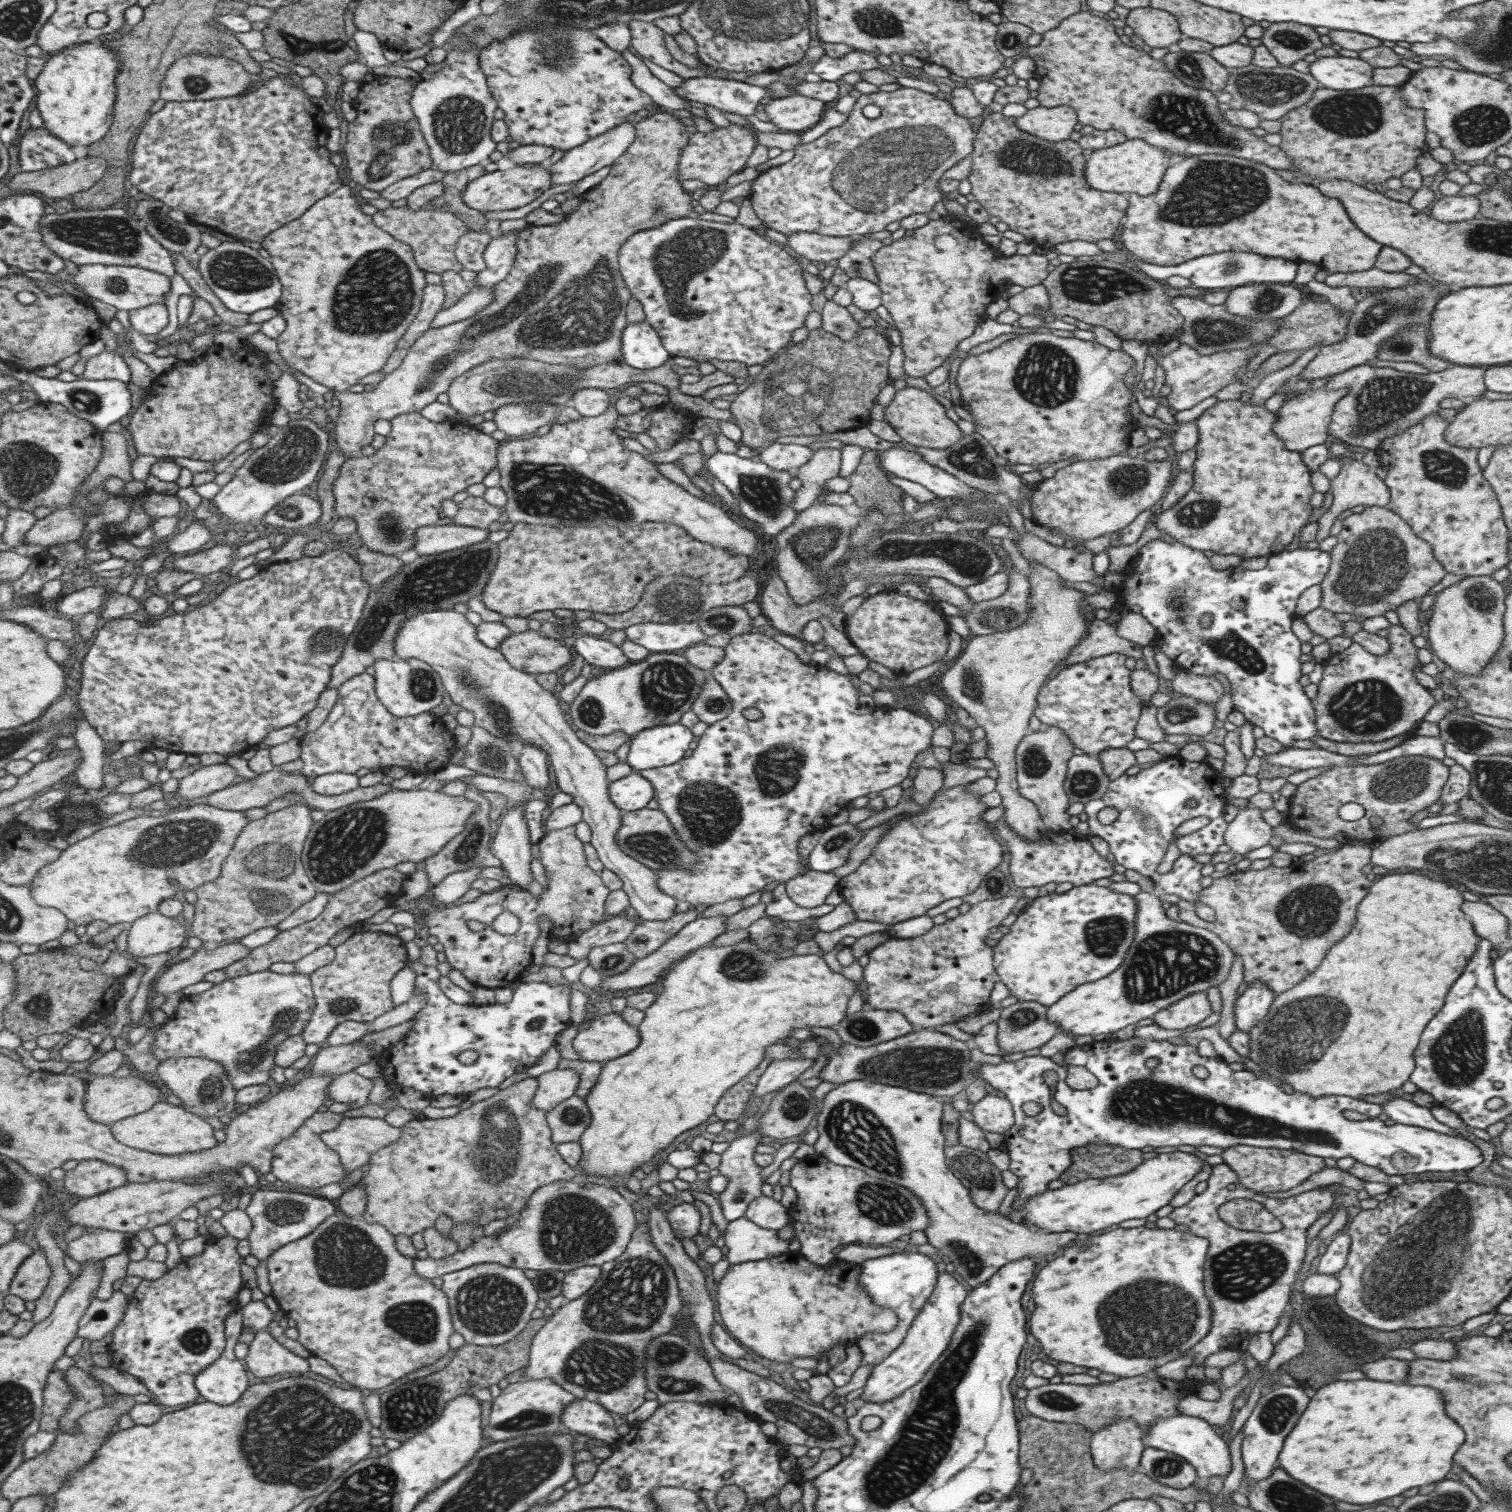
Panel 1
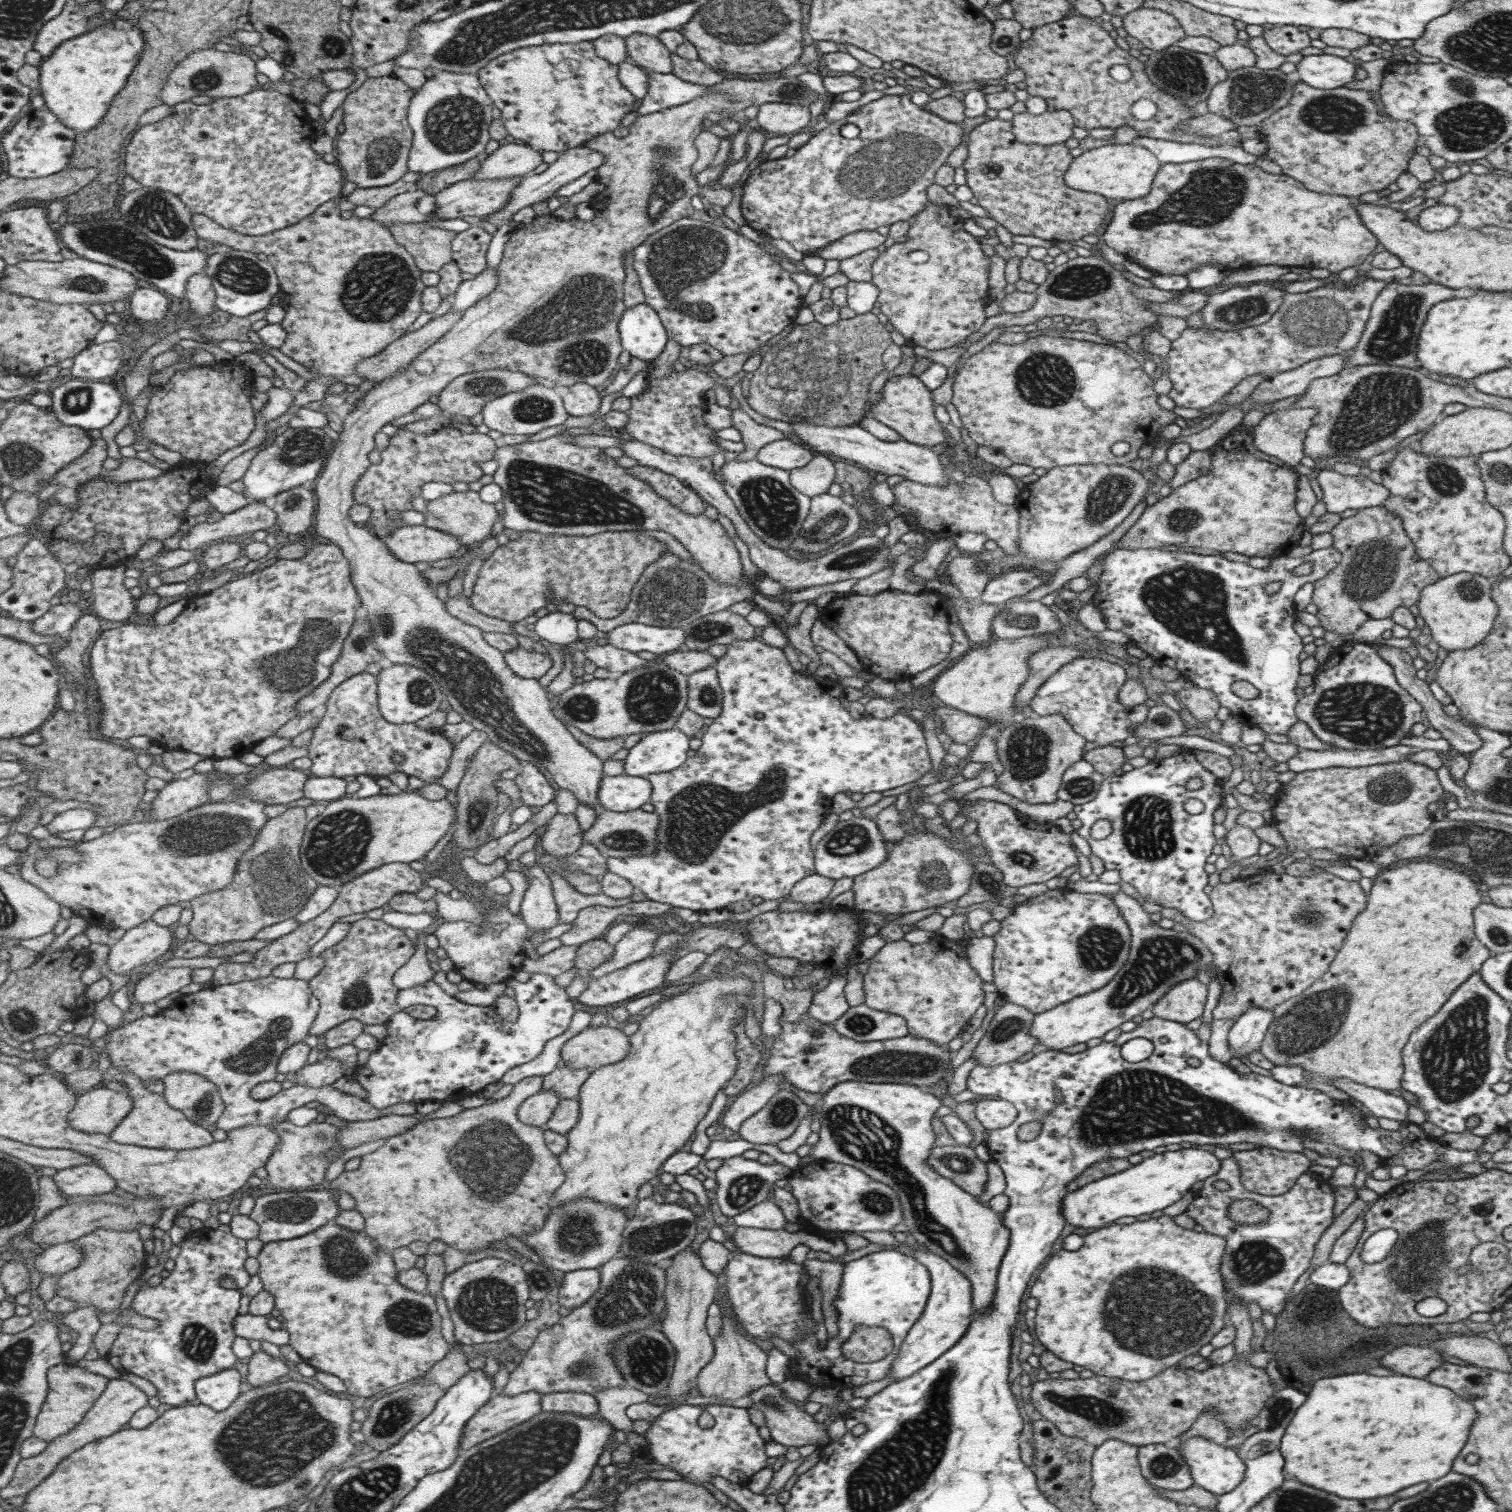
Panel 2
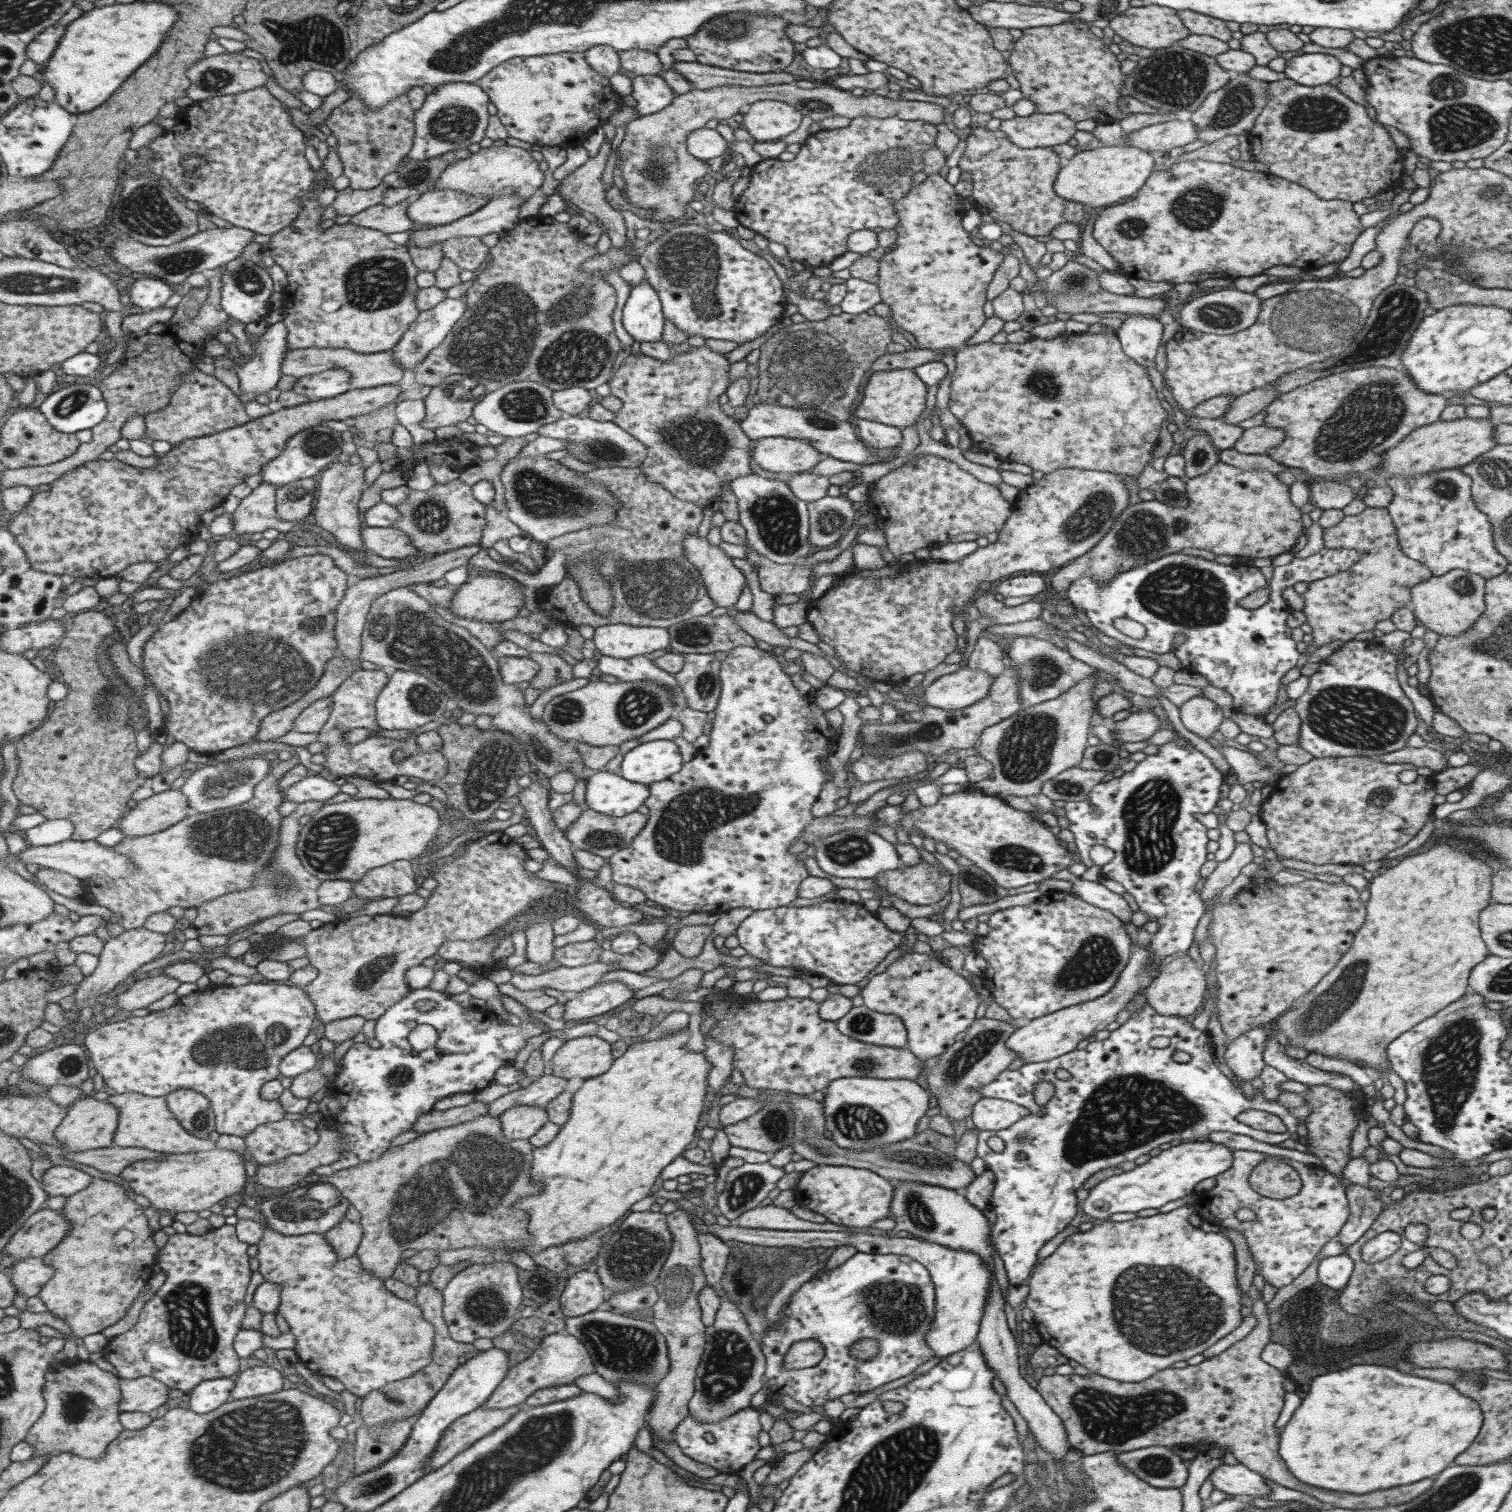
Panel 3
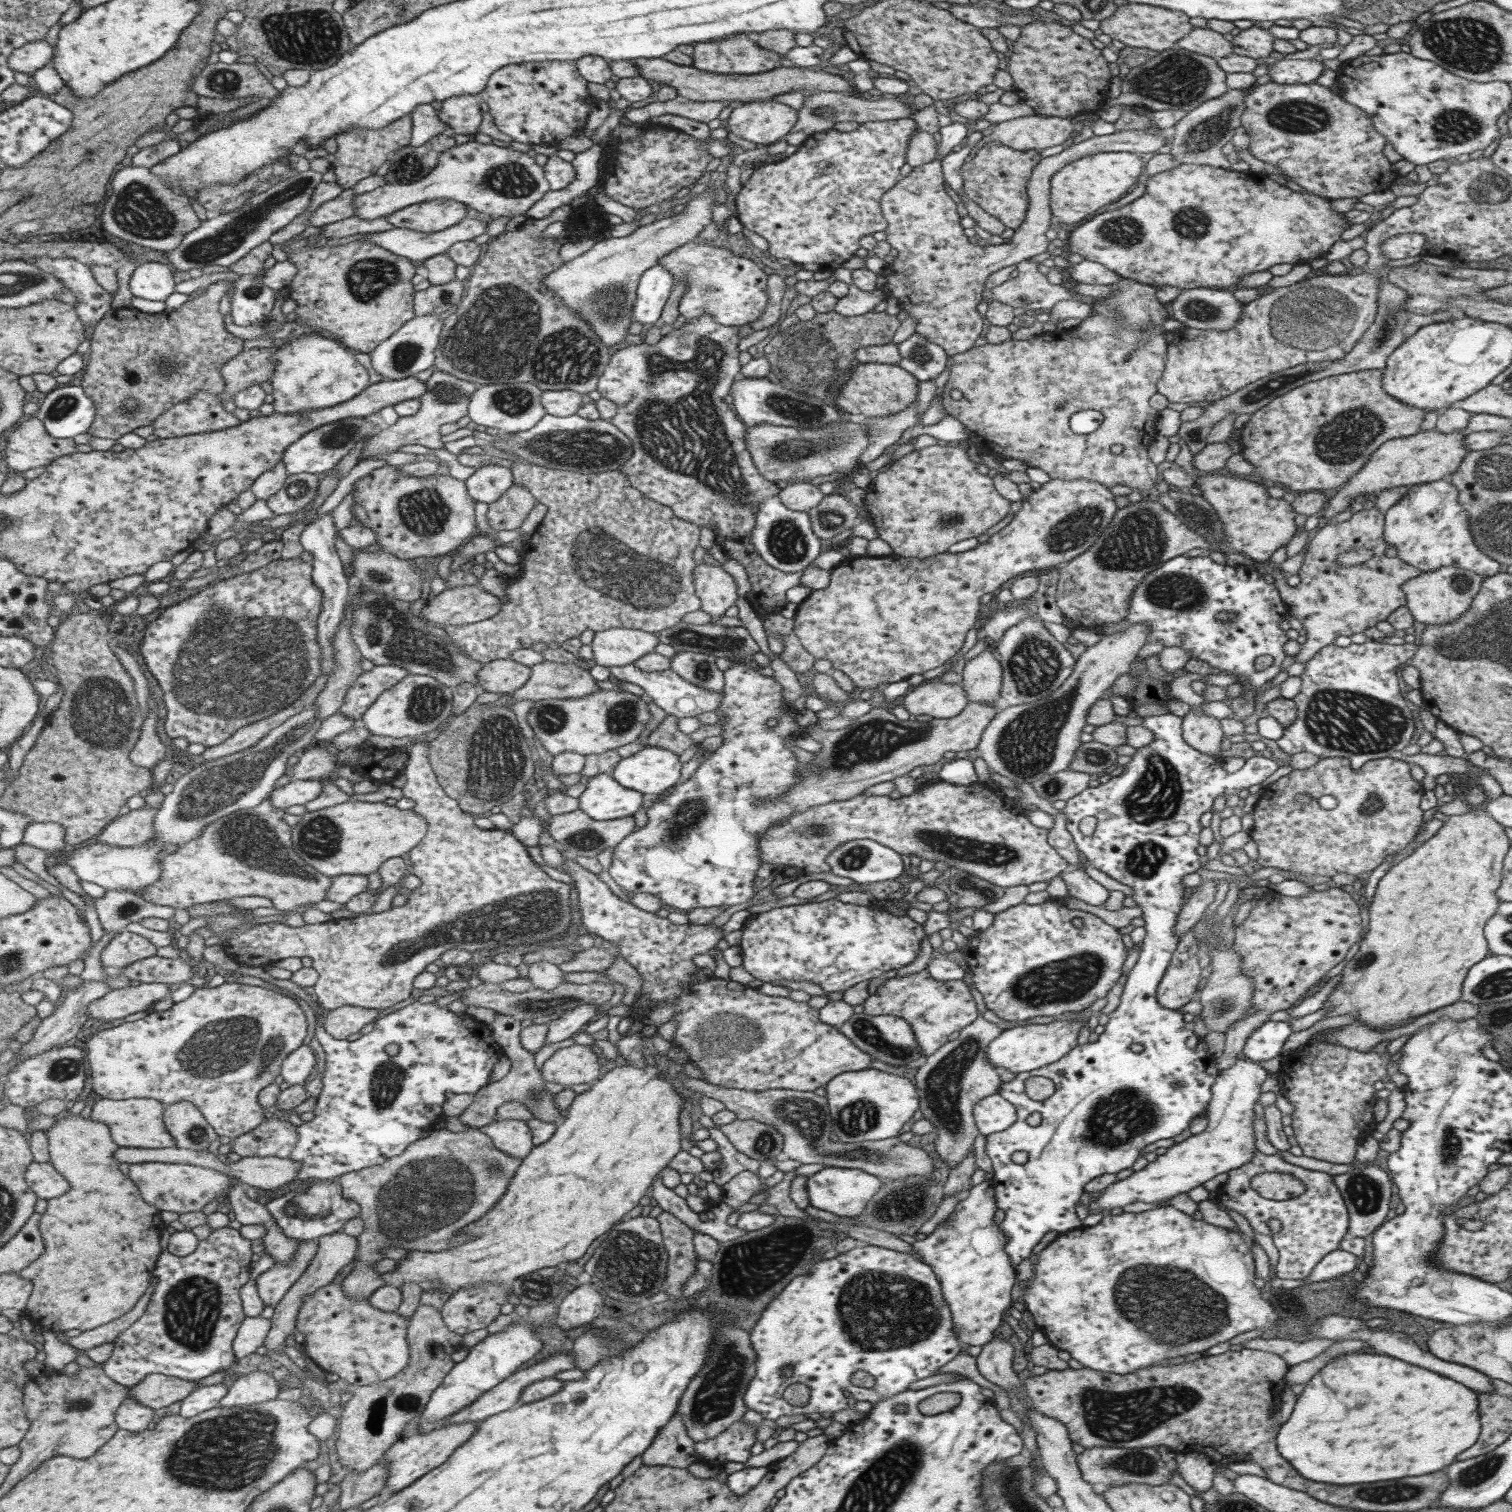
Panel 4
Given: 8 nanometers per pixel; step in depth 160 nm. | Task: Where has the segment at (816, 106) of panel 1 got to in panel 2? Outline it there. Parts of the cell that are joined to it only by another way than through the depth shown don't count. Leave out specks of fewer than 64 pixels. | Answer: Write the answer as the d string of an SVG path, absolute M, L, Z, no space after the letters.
M787 103L760 104L754 118L760 130L775 136L798 132L810 120L807 106Z

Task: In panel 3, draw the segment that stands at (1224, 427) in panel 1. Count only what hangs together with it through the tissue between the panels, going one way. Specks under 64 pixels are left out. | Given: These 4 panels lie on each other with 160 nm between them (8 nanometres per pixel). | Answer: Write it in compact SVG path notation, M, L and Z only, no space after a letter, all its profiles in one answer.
M1217 462L1214 466L1204 475L1197 476L1195 478L1189 478L1184 480L1185 494L1188 503L1185 506L1180 506L1180 508L1171 507L1157 499L1151 501L1140 501L1139 503L1134 503L1132 505L1127 505L1121 514L1116 518L1113 526L1095 543L1093 548L1090 548L1084 555L1081 555L1077 559L1073 559L1070 563L1063 565L1056 569L1053 576L1050 578L1050 588L1054 590L1056 598L1061 602L1066 602L1066 590L1070 582L1077 580L1083 576L1088 576L1093 580L1096 580L1098 586L1106 583L1106 580L1110 580L1112 576L1115 576L1118 572L1125 572L1127 568L1133 568L1137 564L1145 564L1151 560L1157 560L1162 556L1167 554L1178 553L1179 550L1183 548L1201 548L1201 550L1207 550L1207 552L1213 552L1213 554L1225 554L1225 556L1247 556L1249 559L1254 558L1272 558L1281 554L1282 552L1290 552L1292 546L1295 543L1295 539L1301 534L1301 519L1300 519L1300 509L1293 506L1290 501L1288 487L1277 480L1277 477L1273 474L1267 473L1266 470L1263 471L1245 471L1235 470L1231 465L1226 463Z

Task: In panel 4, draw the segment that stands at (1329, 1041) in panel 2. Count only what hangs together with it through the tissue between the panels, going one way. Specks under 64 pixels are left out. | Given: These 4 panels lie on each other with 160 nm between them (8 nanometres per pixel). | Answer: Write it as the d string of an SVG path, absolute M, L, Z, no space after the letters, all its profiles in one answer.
M1480 784L1471 785L1464 795L1469 812L1444 817L1443 825L1431 838L1395 859L1378 880L1372 901L1367 905L1369 930L1355 955L1343 966L1338 985L1320 1007L1330 1010L1324 1018L1348 1014L1357 1018L1355 1024L1371 1030L1399 1027L1457 1001L1468 968L1489 955L1483 926L1500 903L1495 891L1500 885L1502 860L1511 840L1484 810L1485 796Z

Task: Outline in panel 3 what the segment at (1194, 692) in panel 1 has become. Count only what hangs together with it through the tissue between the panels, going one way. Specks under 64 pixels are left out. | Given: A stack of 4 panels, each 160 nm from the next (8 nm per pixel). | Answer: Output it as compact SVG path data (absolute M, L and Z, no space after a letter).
M1201 695L1186 699L1179 709L1179 718L1185 730L1201 739L1208 739L1223 721L1221 710Z

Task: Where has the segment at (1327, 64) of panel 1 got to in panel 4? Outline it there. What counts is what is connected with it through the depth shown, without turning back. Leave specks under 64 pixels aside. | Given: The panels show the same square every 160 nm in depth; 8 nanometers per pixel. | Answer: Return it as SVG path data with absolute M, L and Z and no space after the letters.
M1281 59L1267 66L1266 74L1275 84L1312 83L1324 70L1321 59Z

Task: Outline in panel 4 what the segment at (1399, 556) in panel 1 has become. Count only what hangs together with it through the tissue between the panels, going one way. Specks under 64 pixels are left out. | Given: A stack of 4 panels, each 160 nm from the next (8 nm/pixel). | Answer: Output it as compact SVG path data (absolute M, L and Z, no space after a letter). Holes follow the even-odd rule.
M1374 507L1368 510L1361 509L1343 522L1331 522L1330 524L1322 522L1311 533L1301 550L1302 563L1296 572L1299 577L1297 586L1289 586L1281 573L1275 569L1270 570L1278 596L1288 608L1287 614L1296 618L1305 630L1305 635L1300 640L1299 650L1293 655L1295 662L1306 663L1317 651L1333 643L1337 636L1351 636L1351 634L1363 632L1365 628L1375 626L1381 620L1386 620L1388 614L1406 603L1401 585L1406 580L1417 576L1420 570L1399 560L1396 556L1387 557L1385 555L1386 544L1383 536L1383 525L1384 513ZM1352 548L1369 548L1371 556L1355 566L1337 567L1337 564L1333 564L1333 560L1338 554L1347 552Z

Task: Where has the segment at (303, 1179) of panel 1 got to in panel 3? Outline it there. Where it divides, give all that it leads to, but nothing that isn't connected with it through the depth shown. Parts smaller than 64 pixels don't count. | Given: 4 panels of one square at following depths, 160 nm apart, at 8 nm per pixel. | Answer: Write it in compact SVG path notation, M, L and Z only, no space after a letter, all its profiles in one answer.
M288 1119L261 1125L245 1138L246 1150L260 1166L305 1154L319 1142L318 1128L307 1128L299 1120Z

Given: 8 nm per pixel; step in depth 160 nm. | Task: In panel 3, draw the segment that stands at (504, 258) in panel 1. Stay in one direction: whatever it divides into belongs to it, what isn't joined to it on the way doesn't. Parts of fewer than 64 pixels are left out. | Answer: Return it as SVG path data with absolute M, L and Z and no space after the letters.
M447 297L433 308L419 311L400 342L390 348L392 360L404 370L412 370L445 339L464 310L465 297Z

